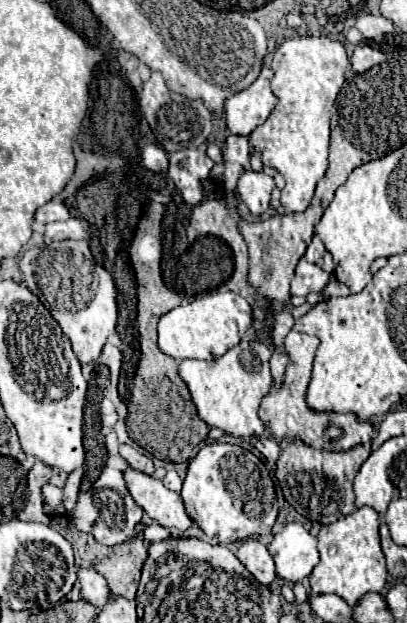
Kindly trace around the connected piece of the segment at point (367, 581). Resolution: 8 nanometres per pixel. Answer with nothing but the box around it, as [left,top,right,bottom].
[309,507,387,607]

